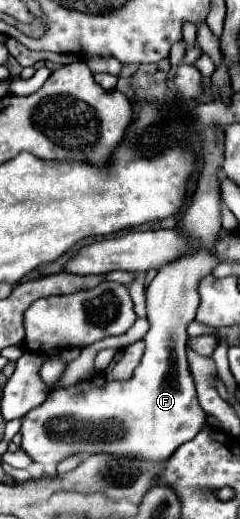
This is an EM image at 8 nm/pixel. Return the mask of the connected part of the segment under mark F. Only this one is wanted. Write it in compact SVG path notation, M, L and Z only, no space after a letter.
M211 126L211 134L203 138L203 158L205 158L205 168L201 170L199 184L195 188L195 194L185 210L185 214L179 220L179 228L183 232L189 232L189 236L197 236L197 242L201 244L197 252L191 252L189 256L181 256L181 260L175 260L173 264L165 264L153 278L153 282L147 288L147 318L151 322L151 328L145 336L145 354L141 364L137 366L133 378L129 382L107 382L105 388L93 388L91 380L67 386L67 388L53 388L47 394L47 400L33 408L29 414L23 418L21 434L23 434L23 444L21 448L39 464L43 464L45 474L53 476L57 464L77 452L109 452L115 456L137 456L153 462L163 462L167 460L175 448L179 448L183 442L189 442L205 424L205 412L201 410L197 402L197 392L195 392L195 382L189 370L187 354L185 354L185 342L187 342L187 324L195 318L197 304L199 304L199 292L197 284L201 278L211 274L211 270L219 264L215 254L211 252L219 230L221 230L221 198L219 198L219 182L217 182L217 172L219 164L223 160L223 144L221 140L217 142L217 134Z

